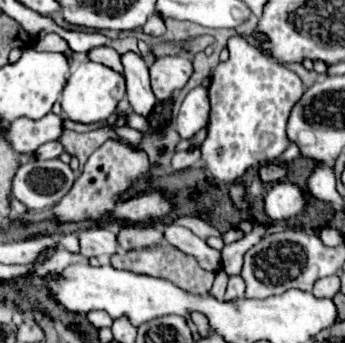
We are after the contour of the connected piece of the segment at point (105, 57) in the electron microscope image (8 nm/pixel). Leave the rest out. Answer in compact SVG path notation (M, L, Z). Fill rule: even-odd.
M100 46L100 48L94 48L92 52L88 52L88 58L92 62L98 62L98 64L104 64L108 68L112 68L114 72L118 74L124 74L124 66L122 66L122 60L120 60L120 54L110 48L110 46Z

